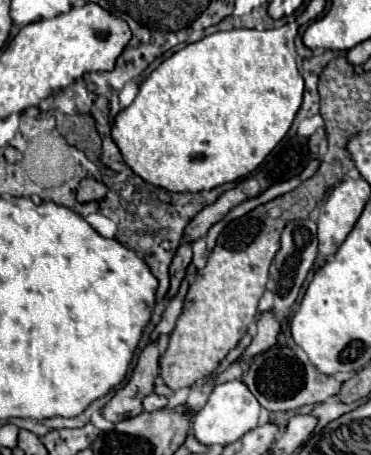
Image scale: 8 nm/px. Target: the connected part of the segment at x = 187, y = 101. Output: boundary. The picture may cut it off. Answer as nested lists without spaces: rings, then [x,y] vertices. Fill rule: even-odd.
[[[295,22],[285,24],[281,28],[275,28],[275,30],[263,30],[263,32],[259,32],[259,30],[247,30],[247,28],[227,30],[227,32],[215,32],[215,34],[205,36],[199,42],[187,44],[185,48],[181,48],[179,52],[175,52],[171,58],[163,60],[151,72],[151,76],[147,76],[143,80],[143,84],[141,84],[135,100],[115,116],[111,136],[113,136],[113,142],[117,144],[117,148],[121,150],[127,166],[137,176],[141,176],[145,182],[161,186],[161,188],[165,188],[169,192],[213,190],[213,188],[217,188],[221,184],[235,182],[235,180],[247,176],[249,172],[253,172],[265,160],[265,156],[281,142],[281,138],[287,134],[287,130],[291,128],[295,114],[297,114],[297,110],[299,110],[299,106],[303,102],[304,80],[301,78],[301,74],[297,70],[297,62],[293,58],[293,40],[295,40],[295,36],[297,36],[297,24]]]

